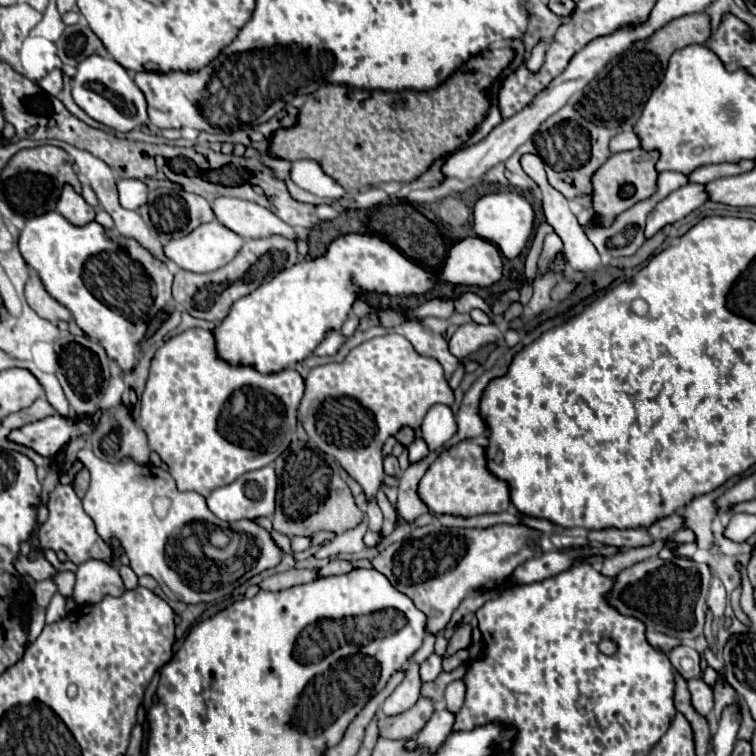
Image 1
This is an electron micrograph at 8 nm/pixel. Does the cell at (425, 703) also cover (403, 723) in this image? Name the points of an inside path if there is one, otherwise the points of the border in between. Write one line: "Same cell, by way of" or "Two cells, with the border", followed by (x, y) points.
Same cell, by way of (414, 713)

